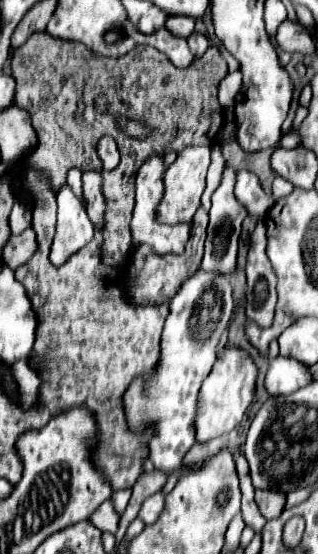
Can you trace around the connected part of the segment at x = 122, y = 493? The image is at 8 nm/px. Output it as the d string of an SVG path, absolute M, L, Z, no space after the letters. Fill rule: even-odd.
M123 489L114 491L111 501L118 513L123 513L129 503L131 498L131 489Z

